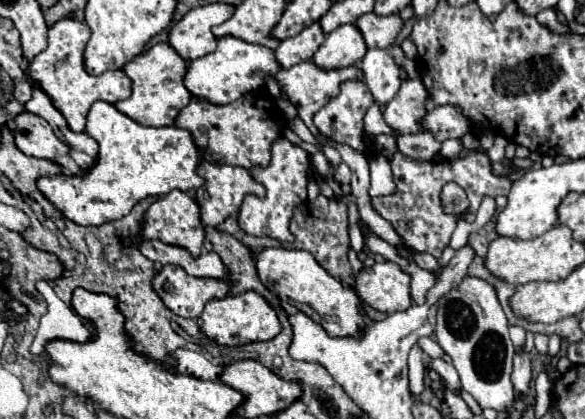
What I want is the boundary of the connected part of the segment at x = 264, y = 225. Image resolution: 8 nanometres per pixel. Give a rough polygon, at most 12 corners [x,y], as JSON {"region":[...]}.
{"region":[[287,138],[249,172],[267,196],[245,196],[239,226],[291,242],[293,208],[307,200],[309,154]]}

